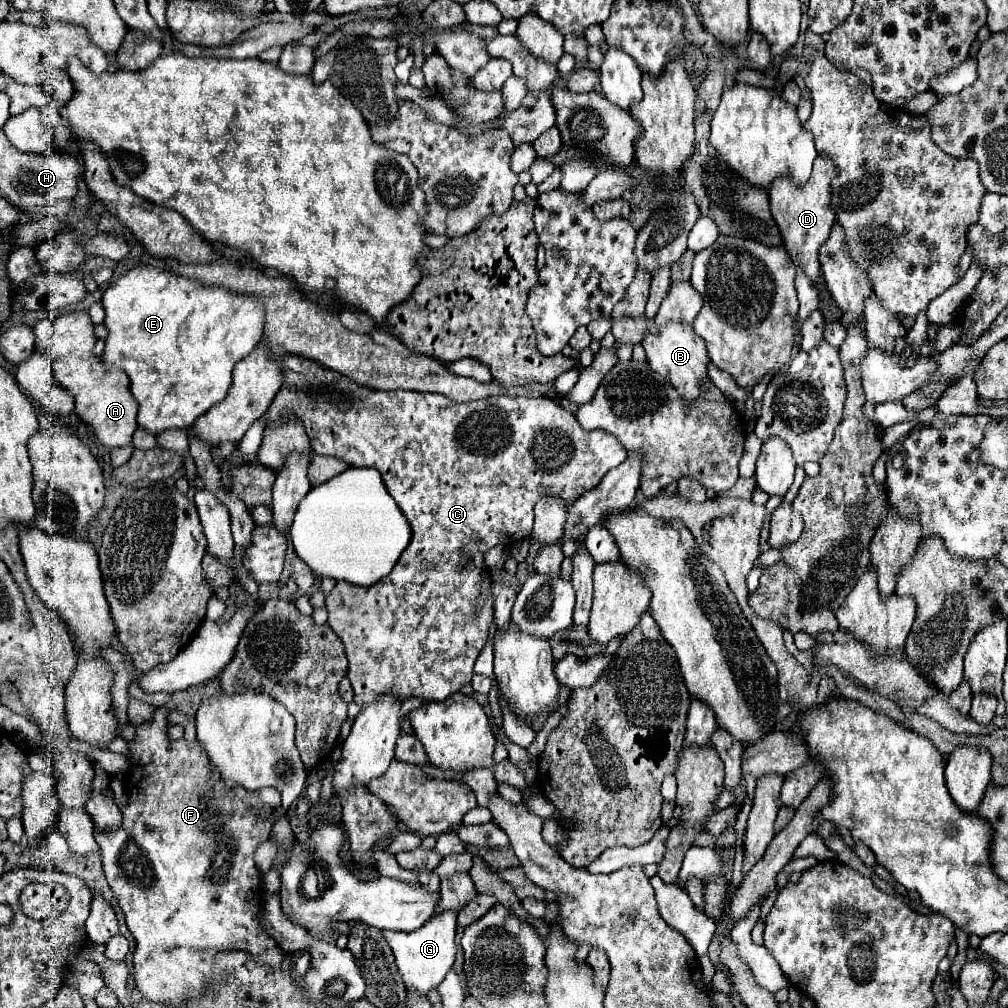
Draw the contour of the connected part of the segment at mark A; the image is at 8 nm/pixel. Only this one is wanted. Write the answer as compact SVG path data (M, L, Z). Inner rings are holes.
M86 312L62 314L54 318L54 334L44 344L44 354L54 366L58 384L76 398L76 414L84 424L94 428L100 444L106 448L124 448L132 444L132 434L138 428L138 402L130 396L130 380L126 372L102 364L102 360L92 354L94 344L94 324Z

